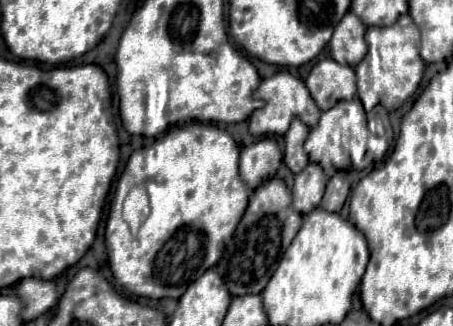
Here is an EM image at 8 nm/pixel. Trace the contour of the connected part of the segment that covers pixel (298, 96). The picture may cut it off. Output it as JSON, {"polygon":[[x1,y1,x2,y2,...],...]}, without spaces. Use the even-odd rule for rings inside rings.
{"polygon":[[285,70,273,74,271,78,265,78,261,82,261,86,257,88,255,98,265,102,265,106,255,110,251,114,251,118,249,118,249,132,255,134,255,136,261,136,261,134,285,134,295,116,299,116,309,128,313,128,315,122,319,120,319,114,321,114,321,110,315,106,315,100,311,98,311,94,307,94,305,82,301,78,291,76]]}

